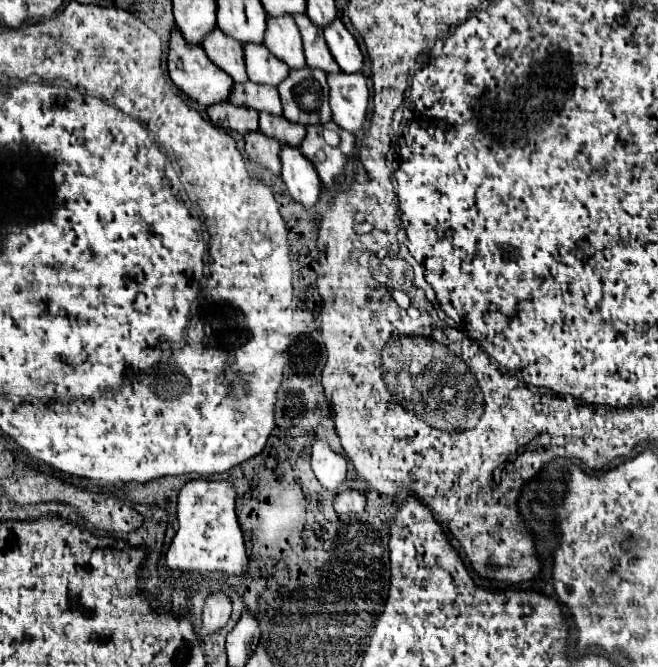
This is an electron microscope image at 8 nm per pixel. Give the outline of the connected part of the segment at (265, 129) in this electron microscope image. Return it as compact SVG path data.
M260 113L260 133L278 139L282 145L290 145L290 147L300 147L300 143L304 141L306 129L286 121L284 117L274 117L270 113Z

